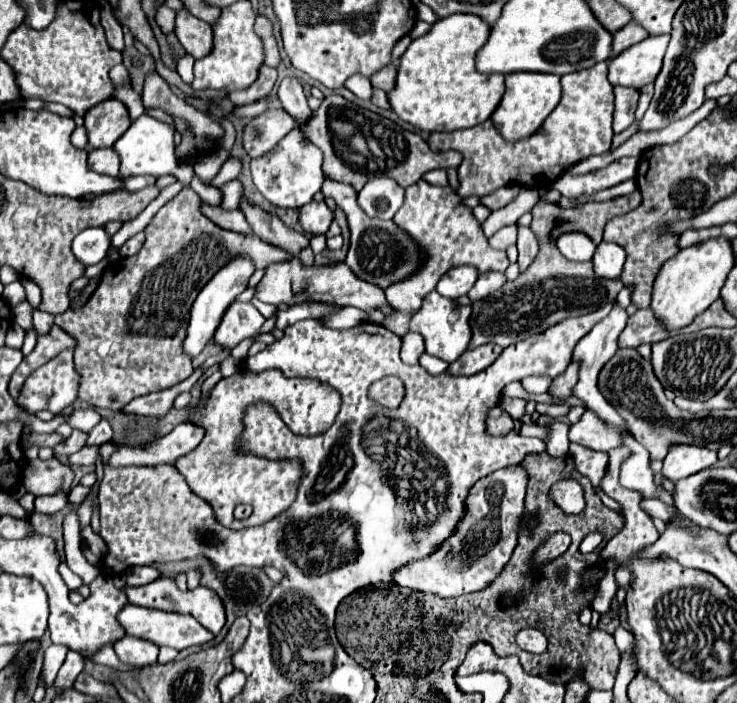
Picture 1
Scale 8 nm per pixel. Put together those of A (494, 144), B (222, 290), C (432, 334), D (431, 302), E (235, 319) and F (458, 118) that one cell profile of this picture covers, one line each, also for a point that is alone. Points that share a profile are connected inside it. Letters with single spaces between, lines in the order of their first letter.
A
B
C D
E
F

